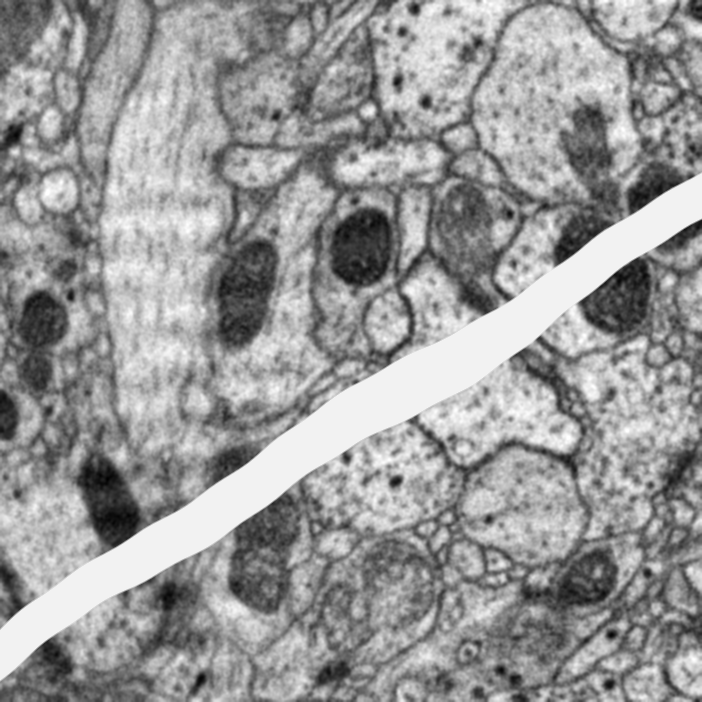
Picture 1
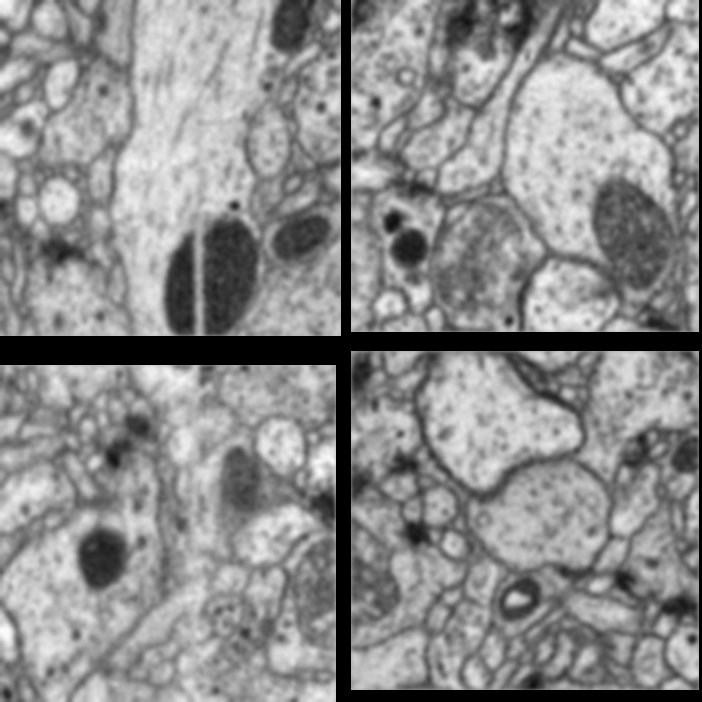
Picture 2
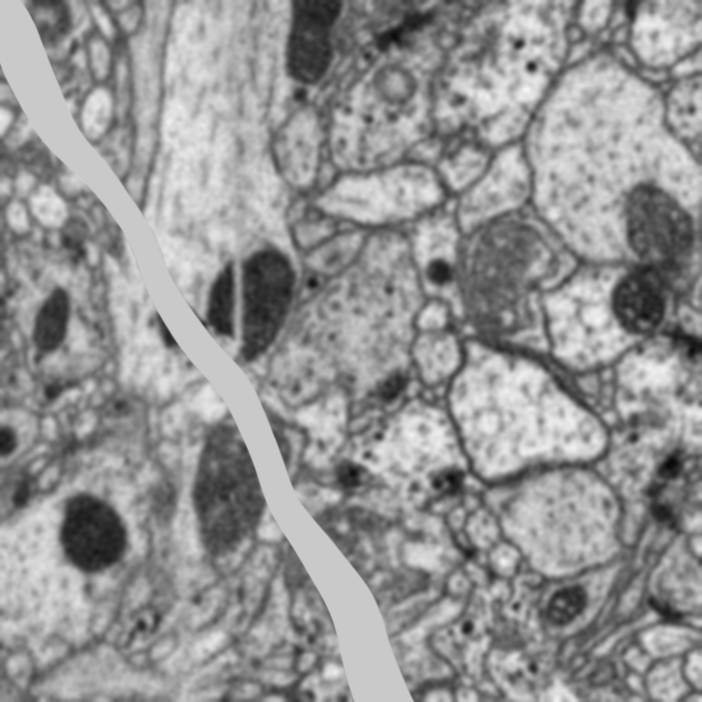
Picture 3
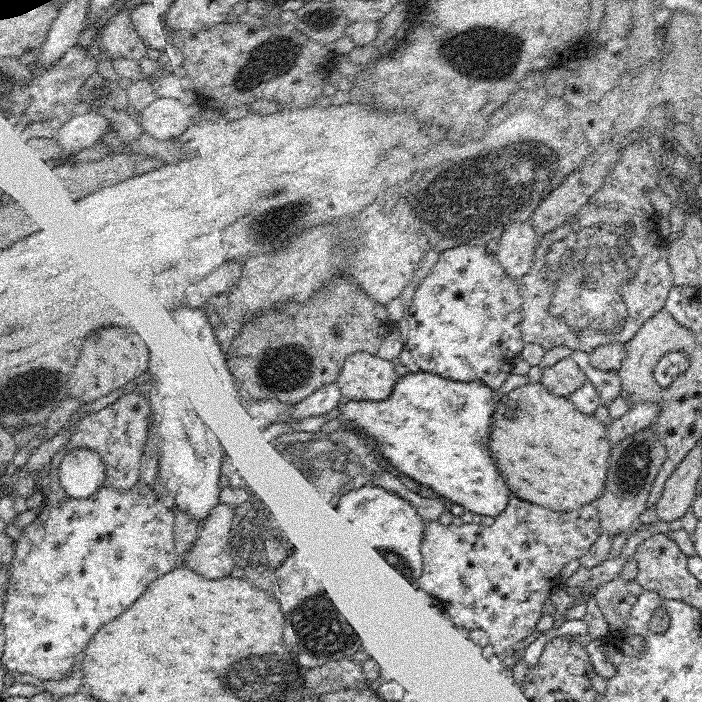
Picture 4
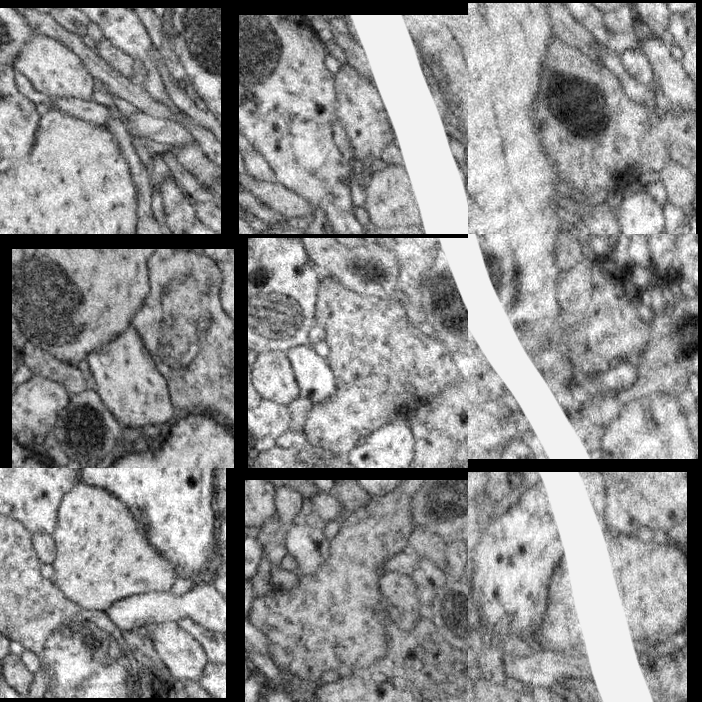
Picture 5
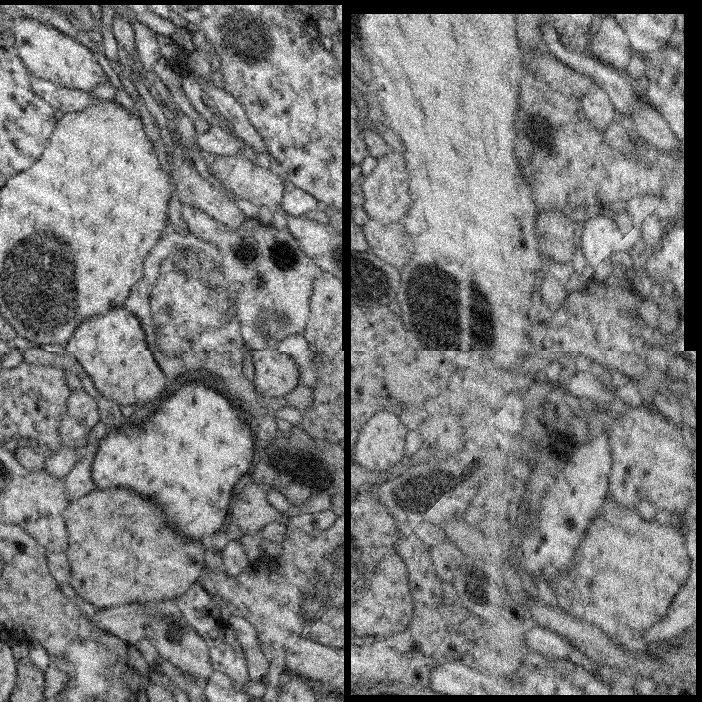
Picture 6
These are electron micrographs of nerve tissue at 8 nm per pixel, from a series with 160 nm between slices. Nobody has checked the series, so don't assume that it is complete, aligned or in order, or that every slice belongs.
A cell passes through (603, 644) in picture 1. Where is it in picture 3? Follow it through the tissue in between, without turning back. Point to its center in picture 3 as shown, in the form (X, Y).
(627, 604)

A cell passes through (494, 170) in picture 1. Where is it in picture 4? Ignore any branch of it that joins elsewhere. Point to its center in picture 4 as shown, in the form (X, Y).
(212, 555)

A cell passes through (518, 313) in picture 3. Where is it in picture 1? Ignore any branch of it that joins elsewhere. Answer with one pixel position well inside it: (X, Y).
(469, 223)

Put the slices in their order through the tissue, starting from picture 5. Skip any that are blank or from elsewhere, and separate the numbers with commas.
5, 6, 2, 3, 4, 1

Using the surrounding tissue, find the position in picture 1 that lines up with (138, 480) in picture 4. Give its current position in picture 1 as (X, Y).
(380, 105)

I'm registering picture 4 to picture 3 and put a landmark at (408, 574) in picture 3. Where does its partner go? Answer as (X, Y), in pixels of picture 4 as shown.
(611, 305)

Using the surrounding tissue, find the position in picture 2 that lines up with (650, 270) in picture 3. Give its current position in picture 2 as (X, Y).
(613, 248)

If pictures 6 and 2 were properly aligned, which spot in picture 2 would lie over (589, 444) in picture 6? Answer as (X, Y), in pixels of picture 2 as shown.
(99, 475)

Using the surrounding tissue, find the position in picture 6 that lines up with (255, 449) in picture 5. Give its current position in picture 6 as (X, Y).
(244, 447)

